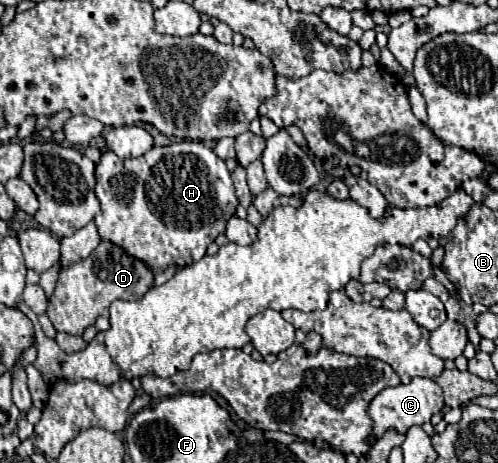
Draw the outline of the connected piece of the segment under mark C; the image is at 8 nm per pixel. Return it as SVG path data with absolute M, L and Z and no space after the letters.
M414 378L410 384L386 388L370 402L368 414L374 420L372 438L374 440L380 438L382 432L386 432L390 428L396 432L406 432L410 426L422 426L422 424L430 422L432 414L438 414L442 410L442 406L444 406L444 400L442 400L440 386L430 378Z

